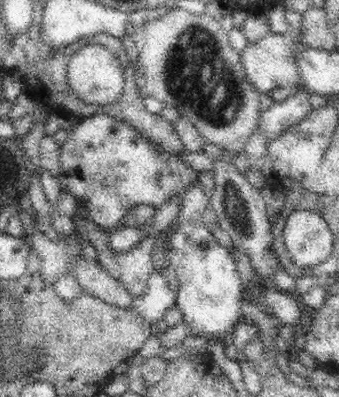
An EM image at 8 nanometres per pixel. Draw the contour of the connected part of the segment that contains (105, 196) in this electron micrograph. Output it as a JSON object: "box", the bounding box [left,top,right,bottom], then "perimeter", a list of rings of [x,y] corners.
{"box":[60,111,195,228],"perimeter":[[[100,111],[98,114],[90,118],[83,119],[78,121],[75,127],[70,131],[68,140],[66,144],[60,146],[60,186],[70,189],[72,194],[76,195],[77,203],[82,202],[86,203],[86,207],[90,209],[90,213],[93,215],[94,221],[100,224],[101,228],[112,228],[112,226],[118,225],[118,222],[127,214],[127,212],[136,205],[150,205],[156,208],[159,205],[164,204],[166,199],[169,199],[173,194],[178,193],[178,195],[183,195],[183,192],[189,187],[191,180],[195,177],[194,171],[188,169],[182,161],[176,159],[176,154],[162,154],[153,148],[153,146],[147,141],[144,140],[142,134],[137,134],[133,128],[127,126],[123,122],[116,122],[111,116],[108,116],[106,113]]]}

